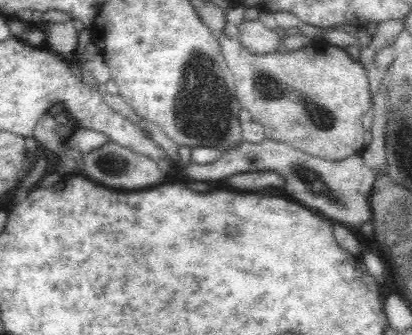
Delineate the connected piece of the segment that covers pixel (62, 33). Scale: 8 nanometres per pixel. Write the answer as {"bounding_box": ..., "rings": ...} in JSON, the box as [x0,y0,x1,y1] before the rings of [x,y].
{"bounding_box":[45,19,83,62],"rings":[[[73,19],[64,23],[49,24],[46,30],[48,33],[45,47],[59,54],[66,61],[73,62],[78,40],[83,37],[83,34],[73,26]]]}

